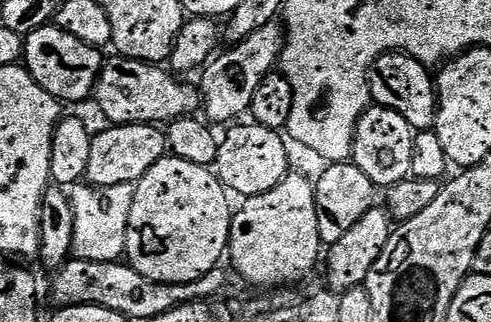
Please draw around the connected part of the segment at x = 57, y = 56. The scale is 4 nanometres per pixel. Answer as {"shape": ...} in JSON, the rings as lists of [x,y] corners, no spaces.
{"shape":[[[53,23],[33,30],[24,36],[24,41],[23,63],[26,71],[47,93],[62,103],[69,101],[73,105],[92,96],[105,60],[100,48],[87,45],[79,37],[62,31]]]}

